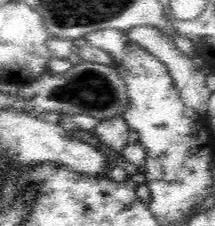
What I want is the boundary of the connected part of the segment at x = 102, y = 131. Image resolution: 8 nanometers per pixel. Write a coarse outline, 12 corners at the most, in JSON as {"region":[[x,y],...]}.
{"region":[[124,115],[101,120],[90,132],[116,153],[116,165],[132,173],[124,160],[128,143]]}

